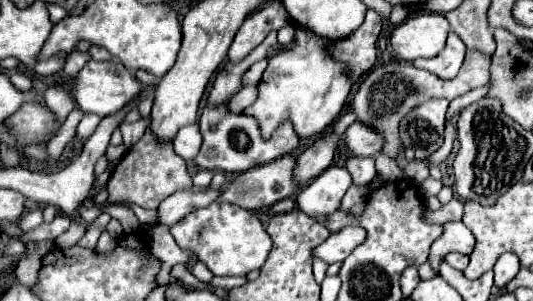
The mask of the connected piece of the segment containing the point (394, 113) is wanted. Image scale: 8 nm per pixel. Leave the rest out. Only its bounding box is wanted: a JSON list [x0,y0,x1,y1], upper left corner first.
[353,50,491,158]

